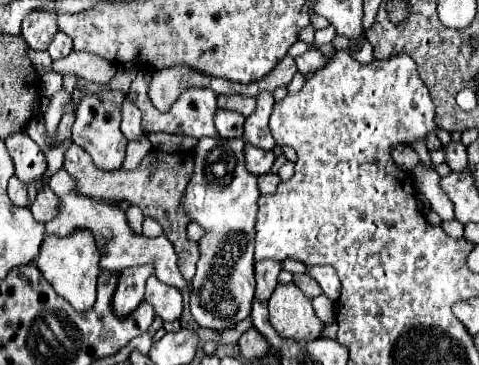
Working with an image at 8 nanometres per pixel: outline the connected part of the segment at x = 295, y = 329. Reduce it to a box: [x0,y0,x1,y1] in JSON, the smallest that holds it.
[267,282,323,340]

